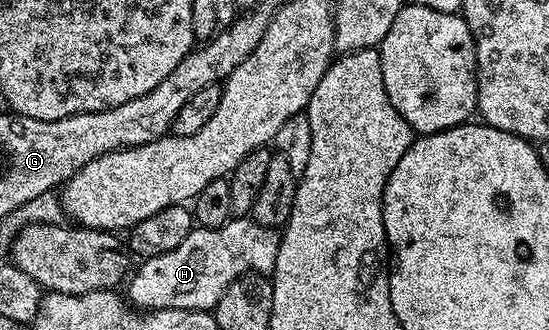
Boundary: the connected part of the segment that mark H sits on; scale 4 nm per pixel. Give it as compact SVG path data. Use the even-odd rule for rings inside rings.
M232 218L222 228L192 227L181 246L169 250L169 254L148 256L139 269L134 269L125 284L126 299L134 307L152 312L166 308L214 310L223 291L237 277L272 272L279 238L276 229L261 226L254 218Z

